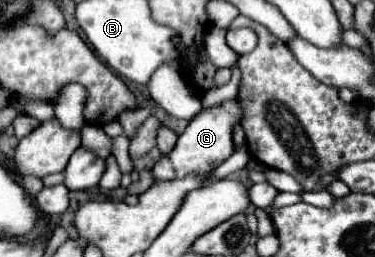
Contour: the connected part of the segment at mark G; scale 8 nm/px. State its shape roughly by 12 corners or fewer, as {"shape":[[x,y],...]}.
{"shape":[[237,100],[199,112],[153,180],[207,176],[235,152]]}

